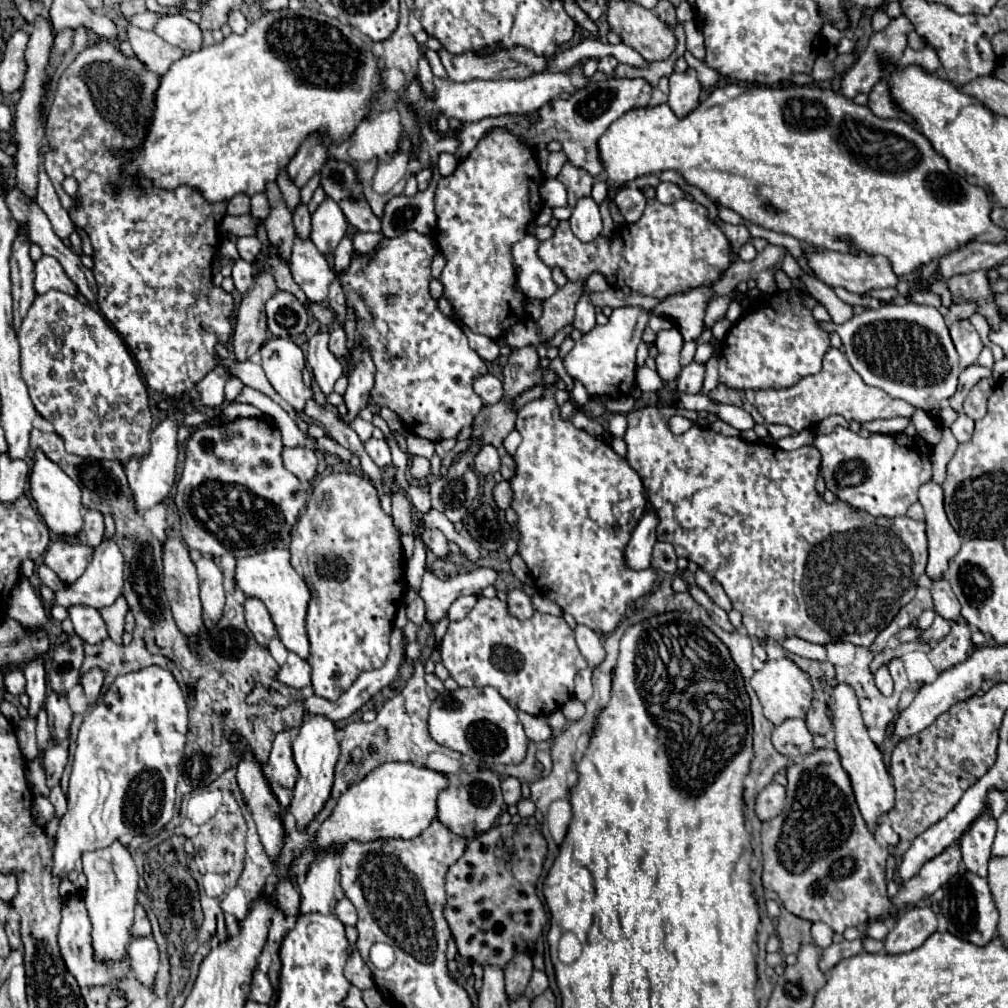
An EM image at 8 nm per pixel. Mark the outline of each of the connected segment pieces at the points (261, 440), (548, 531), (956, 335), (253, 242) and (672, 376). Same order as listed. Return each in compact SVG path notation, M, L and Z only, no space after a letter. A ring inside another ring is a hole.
M235 419L223 425L207 425L193 431L187 441L187 457L181 479L177 483L175 505L181 517L183 541L197 551L213 557L233 555L249 557L267 549L273 549L279 541L287 541L299 511L305 505L305 489L301 481L285 471L281 463L281 433L263 419Z
M545 391L541 399L523 405L517 415L517 431L521 433L523 443L513 455L517 469L511 479L511 507L519 515L519 555L527 563L531 579L541 593L553 599L565 613L571 613L577 623L607 635L615 631L627 605L649 595L657 583L657 571L653 567L635 571L625 563L625 547L631 539L629 521L637 507L645 509L647 497L635 469L631 469L611 445L561 419L553 393L555 391ZM613 523L619 523L619 531L611 531Z
M963 319L963 321L953 321L949 325L949 331L951 331L953 343L957 347L957 353L961 357L961 369L973 365L983 349L983 343L981 343L975 327L967 319Z
M247 235L247 237L239 237L237 239L237 249L239 249L239 257L245 259L247 263L253 263L257 253L261 251L261 243L255 235Z
M677 329L657 333L655 347L659 349L659 355L655 357L657 373L661 375L663 381L675 381L677 375L681 373L681 365L679 365L679 353L683 347L681 333Z

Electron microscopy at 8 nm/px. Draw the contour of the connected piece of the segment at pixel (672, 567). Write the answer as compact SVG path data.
M655 543L651 565L667 575L681 575L677 569L677 555L671 543Z

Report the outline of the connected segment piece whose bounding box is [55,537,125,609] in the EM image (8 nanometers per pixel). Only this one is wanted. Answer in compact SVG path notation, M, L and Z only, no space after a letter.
M103 539L101 545L94 550L91 565L85 569L85 573L69 587L55 591L55 605L63 605L63 607L71 607L71 605L87 605L87 607L107 607L111 605L117 595L123 589L123 567L125 567L125 559L123 553L117 545L117 539Z

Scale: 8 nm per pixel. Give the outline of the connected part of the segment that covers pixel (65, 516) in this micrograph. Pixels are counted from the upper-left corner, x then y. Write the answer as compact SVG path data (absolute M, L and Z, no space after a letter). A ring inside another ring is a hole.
M35 449L33 455L33 467L31 467L31 497L37 505L37 511L41 513L41 517L45 519L47 527L55 533L55 535L77 535L83 527L83 503L81 503L81 491L77 487L77 483L73 479L69 479L63 469L59 465L55 465L51 459L45 457L45 453L41 449Z

